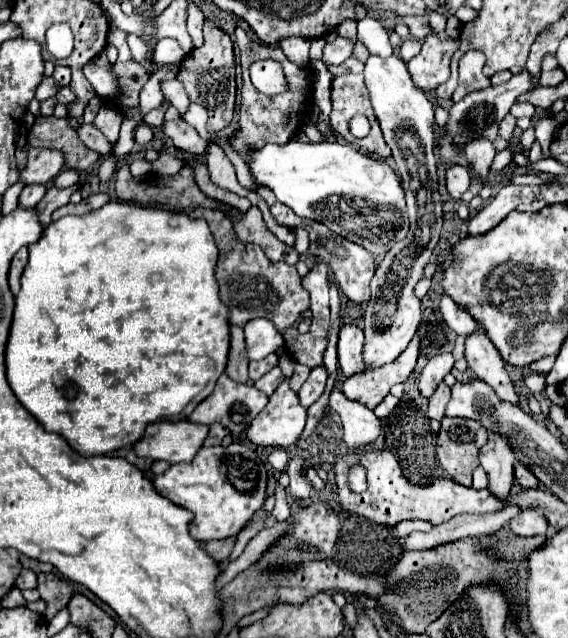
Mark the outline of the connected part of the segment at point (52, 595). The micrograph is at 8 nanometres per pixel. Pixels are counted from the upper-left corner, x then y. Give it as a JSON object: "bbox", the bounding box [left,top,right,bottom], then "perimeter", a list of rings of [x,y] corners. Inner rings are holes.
{"bbox":[38,572,72,620],"perimeter":[[[48,572],[48,574],[38,574],[38,592],[40,592],[40,598],[48,602],[44,616],[46,620],[52,620],[54,614],[68,604],[72,596],[72,586],[56,572]]]}

